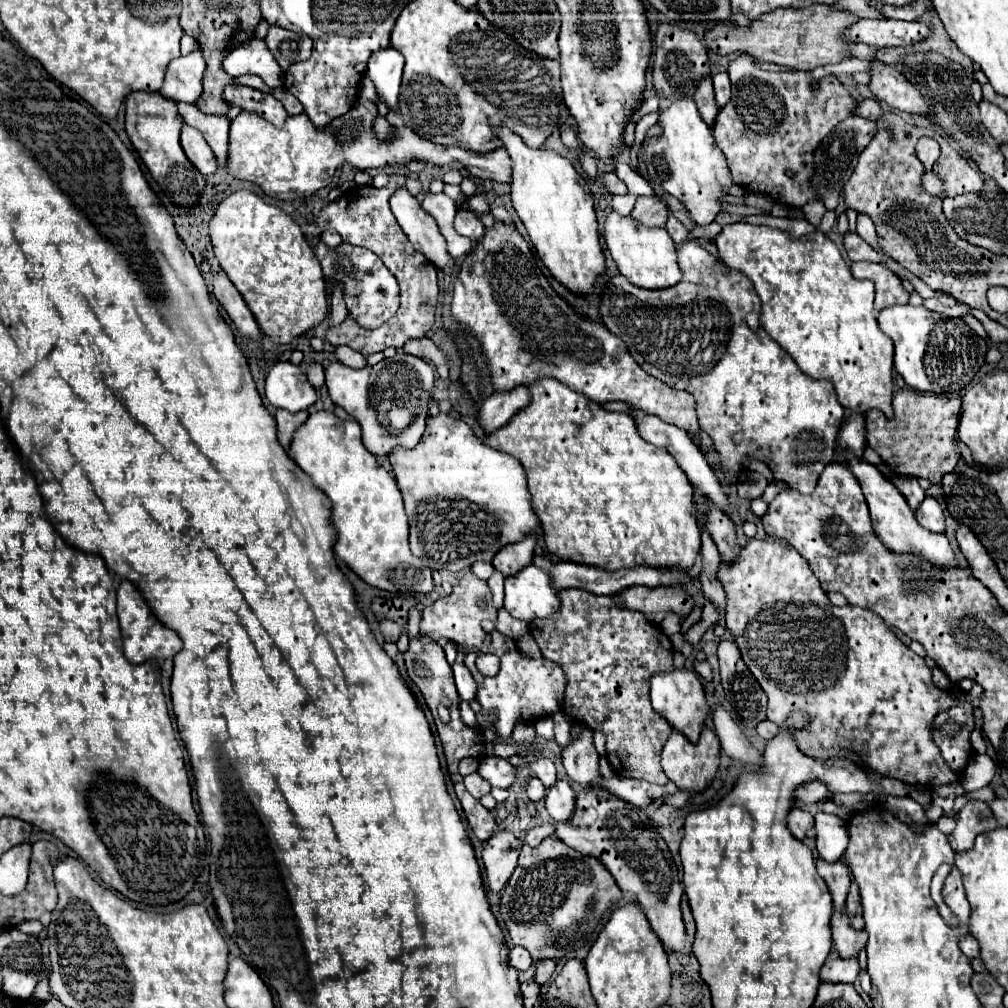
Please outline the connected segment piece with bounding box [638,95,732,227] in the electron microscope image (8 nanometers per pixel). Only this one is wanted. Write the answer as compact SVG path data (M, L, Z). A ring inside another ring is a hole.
M688 95L668 99L668 105L660 109L658 125L662 127L662 135L644 139L638 149L638 161L646 165L654 183L680 199L690 219L704 227L716 219L722 201L720 197L732 185L724 153L718 149L712 129L700 117L694 99Z

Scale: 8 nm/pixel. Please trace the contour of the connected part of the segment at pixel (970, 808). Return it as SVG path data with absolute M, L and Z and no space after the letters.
M972 801L972 803L964 805L962 811L958 813L956 829L948 835L950 847L956 853L968 851L968 849L972 849L976 835L990 831L992 827L998 827L998 823L996 823L990 807L982 801Z

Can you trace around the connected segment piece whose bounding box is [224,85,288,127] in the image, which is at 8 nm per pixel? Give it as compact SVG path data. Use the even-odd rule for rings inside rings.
M226 85L224 89L224 101L228 105L240 107L248 113L256 113L262 119L270 121L276 127L282 127L288 113L284 111L282 103L276 101L270 93L262 93L252 87L240 87L240 85Z

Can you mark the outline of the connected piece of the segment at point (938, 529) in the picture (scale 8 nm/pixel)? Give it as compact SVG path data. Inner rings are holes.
M926 497L922 501L922 505L916 509L916 519L924 529L932 533L944 533L944 513L934 497Z

